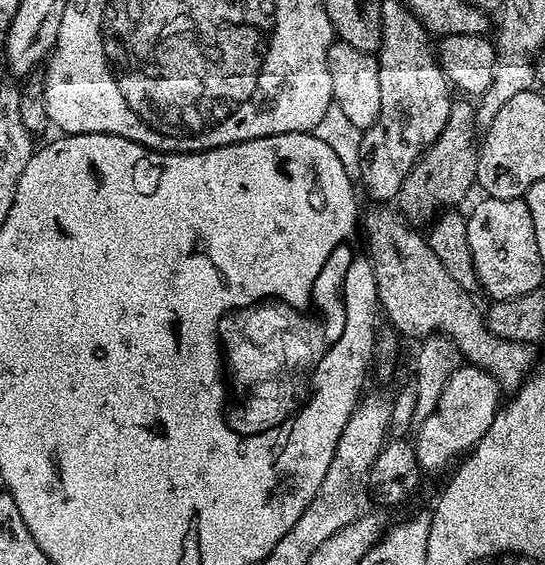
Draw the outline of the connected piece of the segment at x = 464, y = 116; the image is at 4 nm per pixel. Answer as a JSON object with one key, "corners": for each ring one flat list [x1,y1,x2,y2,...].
{"corners":[[461,100,465,101,453,101,451,111,447,115,447,123,443,131,439,131,439,139,435,139,435,143,425,149,415,167,411,167,407,179,403,179,401,192,395,198,396,208,401,216,414,226,424,226,432,222,438,213,460,206,460,201,477,185,477,111,472,100]]}

